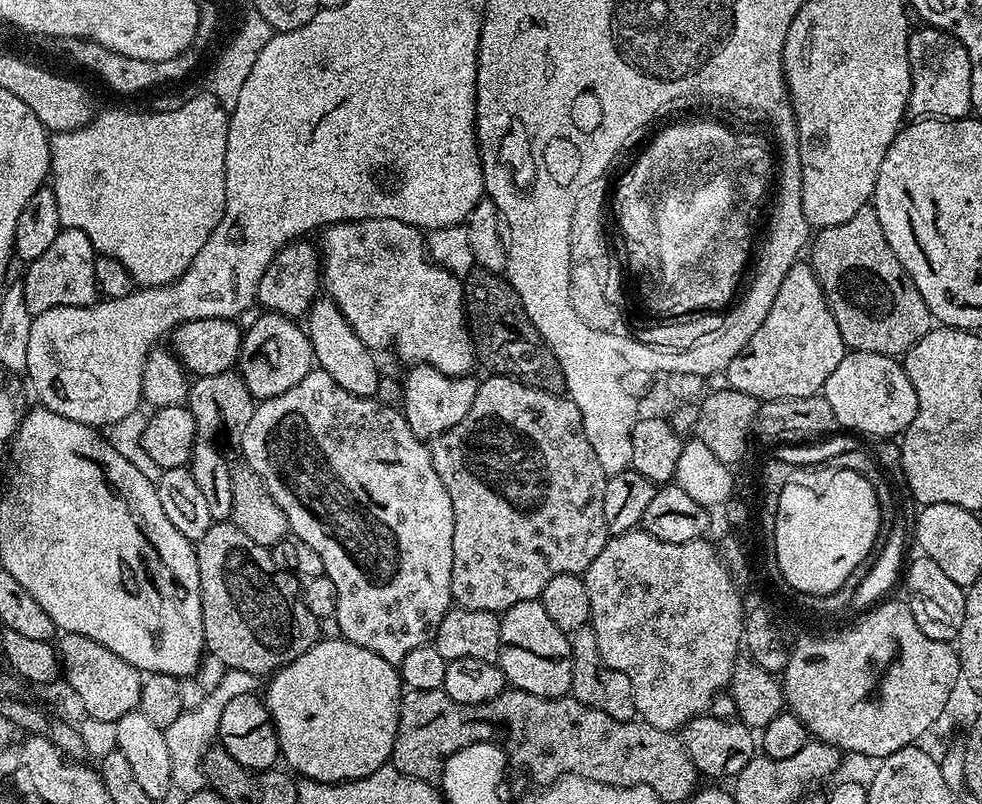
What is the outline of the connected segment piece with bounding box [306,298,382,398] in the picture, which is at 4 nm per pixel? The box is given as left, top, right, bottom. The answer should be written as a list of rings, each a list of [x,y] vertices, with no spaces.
[[[331,298],[313,300],[312,307],[306,313],[307,320],[306,331],[316,355],[319,371],[330,374],[330,378],[334,378],[334,382],[338,382],[338,386],[342,386],[342,390],[350,394],[375,397],[382,369],[376,365],[376,360],[372,357],[375,356],[373,349],[367,348],[362,338],[354,334],[350,322],[346,322],[342,310],[338,310],[335,302]]]

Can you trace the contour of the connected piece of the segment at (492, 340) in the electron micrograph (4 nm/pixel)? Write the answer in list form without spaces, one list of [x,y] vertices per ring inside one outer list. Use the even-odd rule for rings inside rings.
[[[474,267],[463,277],[464,311],[476,345],[476,359],[485,364],[489,373],[497,376],[512,376],[538,390],[557,394],[565,391],[562,366],[550,350],[550,346],[538,334],[530,322],[518,294],[501,273]]]

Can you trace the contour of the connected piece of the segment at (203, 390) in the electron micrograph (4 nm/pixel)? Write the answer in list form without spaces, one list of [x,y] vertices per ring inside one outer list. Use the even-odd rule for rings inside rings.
[[[239,371],[195,377],[188,385],[186,406],[194,414],[199,439],[209,440],[218,451],[225,454],[240,452],[242,434],[246,434],[246,426],[250,426],[256,404],[250,390],[246,390],[246,382]]]

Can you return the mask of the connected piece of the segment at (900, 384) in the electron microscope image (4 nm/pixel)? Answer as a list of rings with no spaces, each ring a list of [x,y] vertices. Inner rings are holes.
[[[849,351],[838,362],[834,374],[826,378],[822,389],[826,402],[830,402],[830,410],[834,410],[834,418],[841,429],[851,430],[861,437],[896,438],[914,422],[918,410],[918,398],[914,394],[914,386],[910,386],[910,378],[906,374],[903,363],[895,356],[870,354],[869,352]]]

